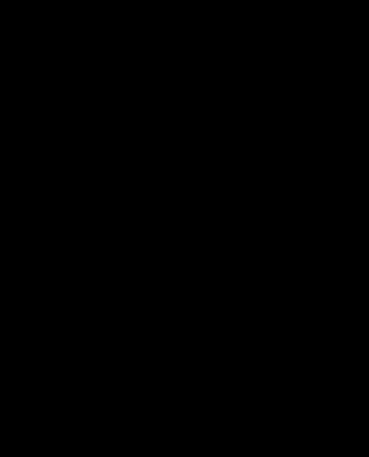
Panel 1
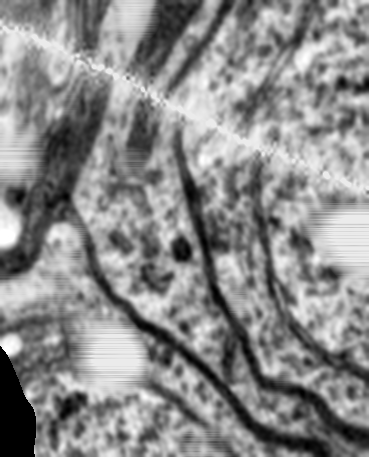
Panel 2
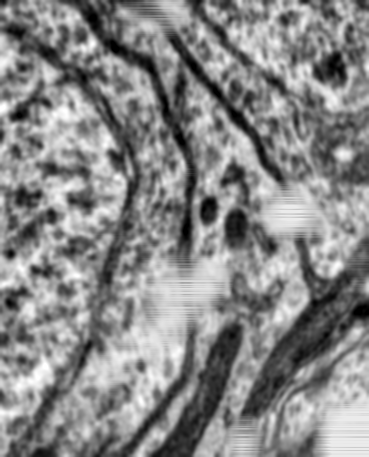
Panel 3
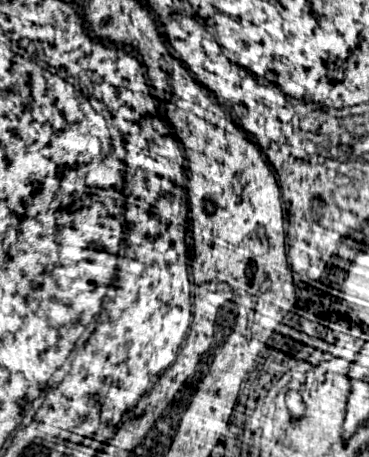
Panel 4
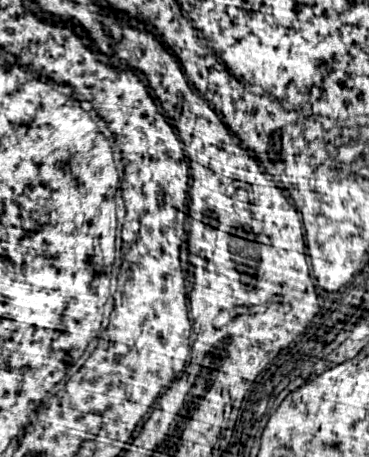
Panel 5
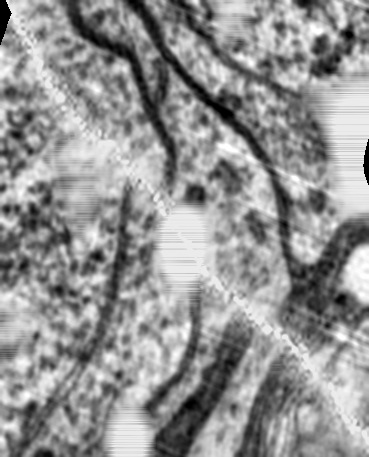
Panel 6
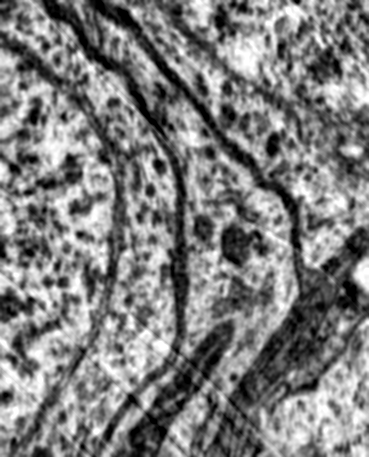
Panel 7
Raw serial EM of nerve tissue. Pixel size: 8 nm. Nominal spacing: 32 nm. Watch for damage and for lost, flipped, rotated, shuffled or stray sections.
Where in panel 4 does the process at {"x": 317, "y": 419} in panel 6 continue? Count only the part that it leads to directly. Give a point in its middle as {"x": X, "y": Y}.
{"x": 297, "y": 406}

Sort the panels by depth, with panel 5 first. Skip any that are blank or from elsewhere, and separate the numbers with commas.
5, 7, 3, 2, 6, 4

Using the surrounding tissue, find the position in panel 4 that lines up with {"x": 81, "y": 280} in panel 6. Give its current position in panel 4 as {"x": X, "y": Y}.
{"x": 71, "y": 273}

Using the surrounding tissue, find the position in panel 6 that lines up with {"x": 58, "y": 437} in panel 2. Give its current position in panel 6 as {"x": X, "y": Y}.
{"x": 345, "y": 36}

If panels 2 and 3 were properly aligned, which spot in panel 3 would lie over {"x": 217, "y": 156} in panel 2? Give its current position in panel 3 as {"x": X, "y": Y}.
{"x": 150, "y": 288}

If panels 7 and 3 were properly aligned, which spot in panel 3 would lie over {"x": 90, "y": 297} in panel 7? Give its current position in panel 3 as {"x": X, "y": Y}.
{"x": 85, "y": 282}

